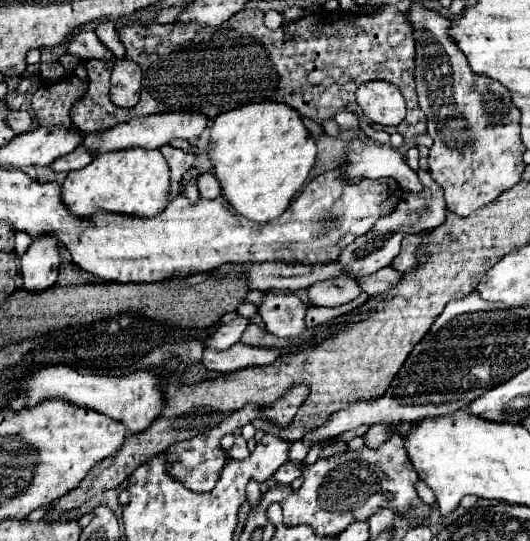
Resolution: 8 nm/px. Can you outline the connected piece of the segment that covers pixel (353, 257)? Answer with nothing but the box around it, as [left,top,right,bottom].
[339,170,447,276]

